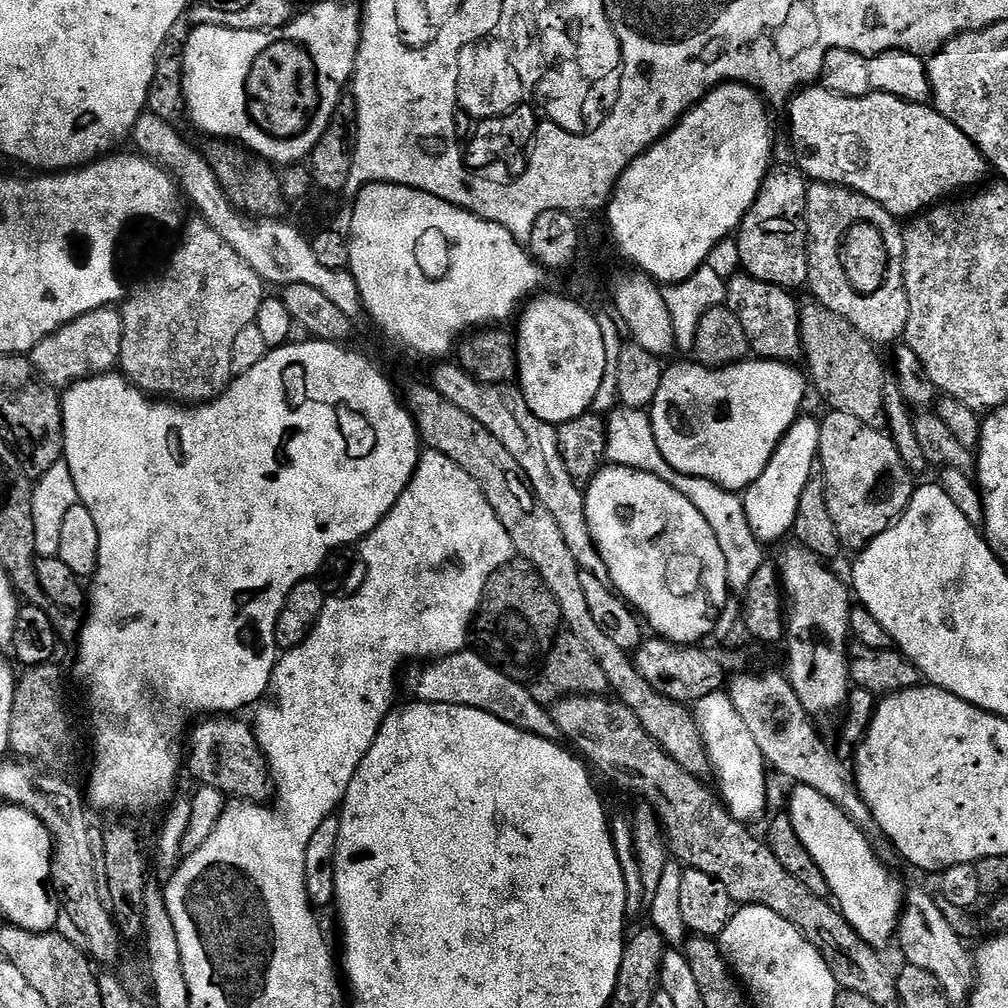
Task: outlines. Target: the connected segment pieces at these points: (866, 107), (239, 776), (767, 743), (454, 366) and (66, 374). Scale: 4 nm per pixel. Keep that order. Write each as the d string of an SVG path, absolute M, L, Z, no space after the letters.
M808 86L796 93L790 101L792 108L792 144L796 147L795 163L801 172L808 177L809 181L818 184L837 184L843 188L854 190L874 202L878 202L891 216L897 218L915 218L922 212L927 212L929 208L941 203L945 198L953 194L963 193L965 190L972 190L981 183L987 172L990 172L990 165L980 153L980 147L977 146L954 122L950 122L941 112L937 112L935 107L928 104L908 104L902 98L894 98L885 92L871 91L867 96L843 96L834 94L826 90L823 86Z
M204 718L192 732L192 741L186 744L186 768L203 786L214 786L222 790L225 797L240 802L264 804L274 796L272 773L264 751L256 741L256 733L240 718Z
M768 672L765 676L748 675L737 675L727 685L726 691L742 722L746 722L746 730L750 730L754 742L758 742L765 765L772 770L777 768L786 779L792 780L793 785L810 786L810 790L818 790L822 798L830 798L834 806L842 809L868 835L879 860L888 866L897 863L896 847L890 838L886 838L878 822L874 822L874 814L870 814L870 806L866 806L866 798L860 793L855 771L849 765L847 768L843 758L835 756L831 746L820 737L817 721L804 709L798 694L794 694L787 675L780 673L779 676L776 672Z
M448 362L437 363L440 365L433 370L430 377L432 387L450 398L454 406L466 410L470 418L478 418L478 422L482 422L482 426L486 426L486 430L490 430L490 434L494 434L494 438L498 438L498 442L502 442L502 446L506 446L506 450L514 454L514 459L518 466L522 466L524 476L532 486L532 493L542 506L546 506L546 510L550 510L550 514L554 514L554 522L558 522L562 538L566 538L566 546L570 546L570 554L574 554L580 571L594 574L598 582L608 584L606 562L602 562L588 529L584 492L581 485L570 478L570 470L566 470L566 462L562 460L558 446L556 428L542 422L542 418L538 418L538 414L534 414L534 410L526 406L526 398L519 387L512 384L483 384L470 378L470 374L466 374L459 363L444 363Z
M115 307L99 308L47 336L30 353L32 367L49 388L67 390L79 380L111 373L120 363L122 318Z

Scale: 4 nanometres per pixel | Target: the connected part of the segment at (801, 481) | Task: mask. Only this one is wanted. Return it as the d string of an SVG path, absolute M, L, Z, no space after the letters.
M801 416L783 436L778 450L774 452L766 470L745 489L742 499L750 530L761 544L771 546L792 532L798 514L799 499L806 483L813 479L813 470L820 451L821 430L819 421Z

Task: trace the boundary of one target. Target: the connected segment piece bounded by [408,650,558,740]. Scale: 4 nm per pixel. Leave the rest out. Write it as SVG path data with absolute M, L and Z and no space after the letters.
M476 650L455 652L441 657L435 662L416 666L408 676L408 684L417 701L421 704L449 704L450 706L470 706L486 714L494 714L502 722L514 726L523 732L541 736L547 740L556 740L558 731L552 721L549 709L532 696L527 683L511 680L503 670L485 660Z

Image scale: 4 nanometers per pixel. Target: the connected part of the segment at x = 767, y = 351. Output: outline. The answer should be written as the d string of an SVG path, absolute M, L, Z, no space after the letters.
M737 274L727 281L726 306L742 322L746 330L748 347L761 360L782 360L796 362L801 359L800 310L801 305L789 289L762 282L747 274Z

